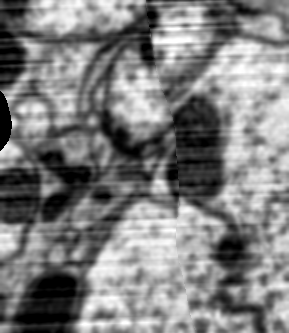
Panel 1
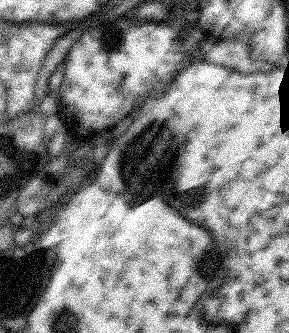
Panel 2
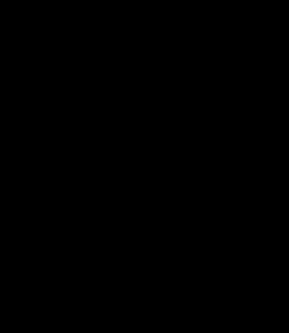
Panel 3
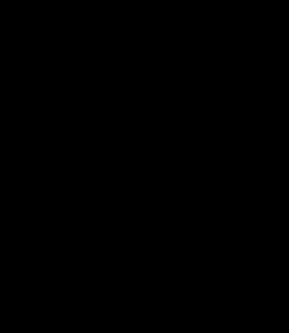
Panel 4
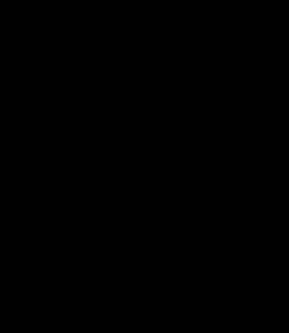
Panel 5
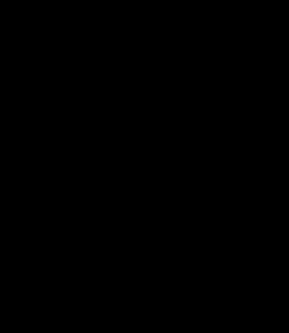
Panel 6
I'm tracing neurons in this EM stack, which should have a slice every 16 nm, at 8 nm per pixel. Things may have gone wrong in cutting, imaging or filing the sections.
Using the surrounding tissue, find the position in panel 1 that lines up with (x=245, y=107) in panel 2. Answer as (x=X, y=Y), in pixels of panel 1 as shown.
(x=283, y=77)

